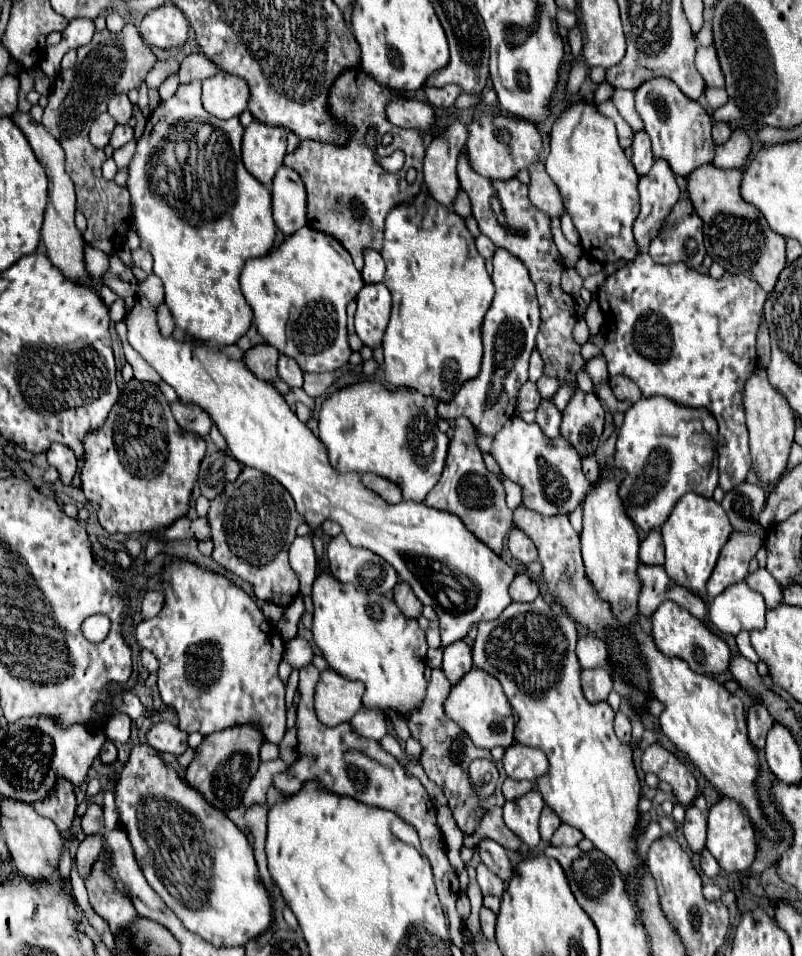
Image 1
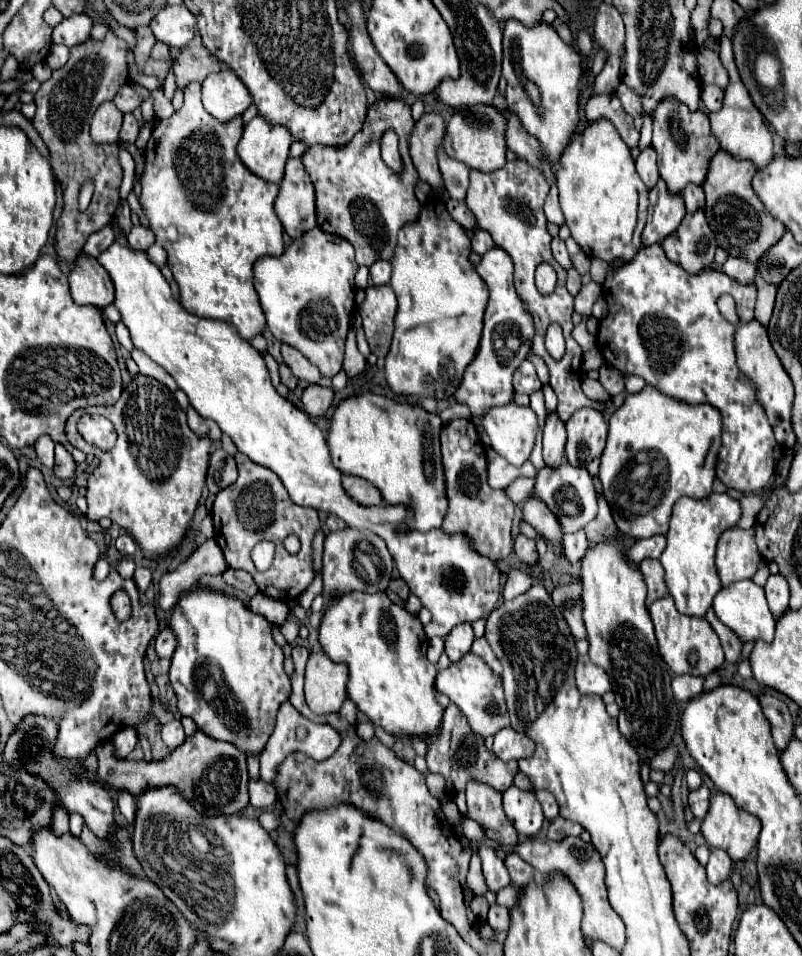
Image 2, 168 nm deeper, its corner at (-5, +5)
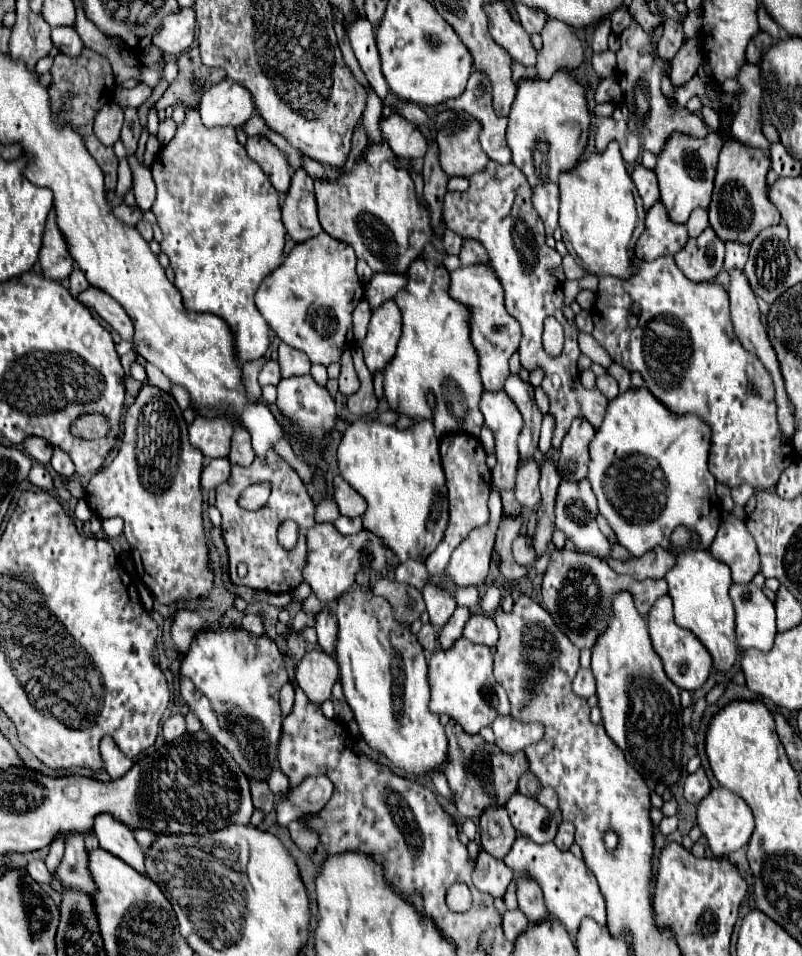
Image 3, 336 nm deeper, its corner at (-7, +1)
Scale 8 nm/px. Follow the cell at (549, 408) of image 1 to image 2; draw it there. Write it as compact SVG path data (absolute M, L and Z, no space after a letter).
M552 413L544 423L544 449L542 457L546 467L560 467L560 463L566 461L564 455L564 443L566 443L566 429L564 423L558 419L556 413Z

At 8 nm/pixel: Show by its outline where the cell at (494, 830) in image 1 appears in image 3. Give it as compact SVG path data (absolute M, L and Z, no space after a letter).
M488 807L480 817L480 837L482 849L494 855L496 859L504 859L516 841L516 831L510 823L510 817L504 807Z

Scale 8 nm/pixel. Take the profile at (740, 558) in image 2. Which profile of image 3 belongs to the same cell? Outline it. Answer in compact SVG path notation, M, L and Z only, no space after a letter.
M730 515L730 519L718 529L710 551L730 567L734 583L750 583L760 571L760 555L754 537L734 515Z

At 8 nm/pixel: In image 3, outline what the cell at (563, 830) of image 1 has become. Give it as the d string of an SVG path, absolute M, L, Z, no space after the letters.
M562 823L562 825L558 827L554 845L556 845L558 849L570 849L572 843L574 843L574 825L572 825L572 823Z

